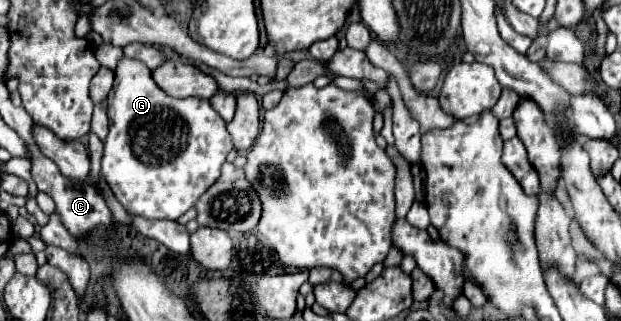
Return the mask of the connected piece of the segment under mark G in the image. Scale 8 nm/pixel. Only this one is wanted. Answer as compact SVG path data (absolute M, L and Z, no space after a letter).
M123 57L115 71L113 93L109 97L109 135L105 139L105 153L101 161L101 173L105 175L111 191L119 203L139 217L147 219L179 219L195 205L195 199L207 191L219 177L221 165L233 149L231 135L225 129L225 121L211 107L207 99L187 97L175 99L165 95L151 79L151 71L145 63Z

